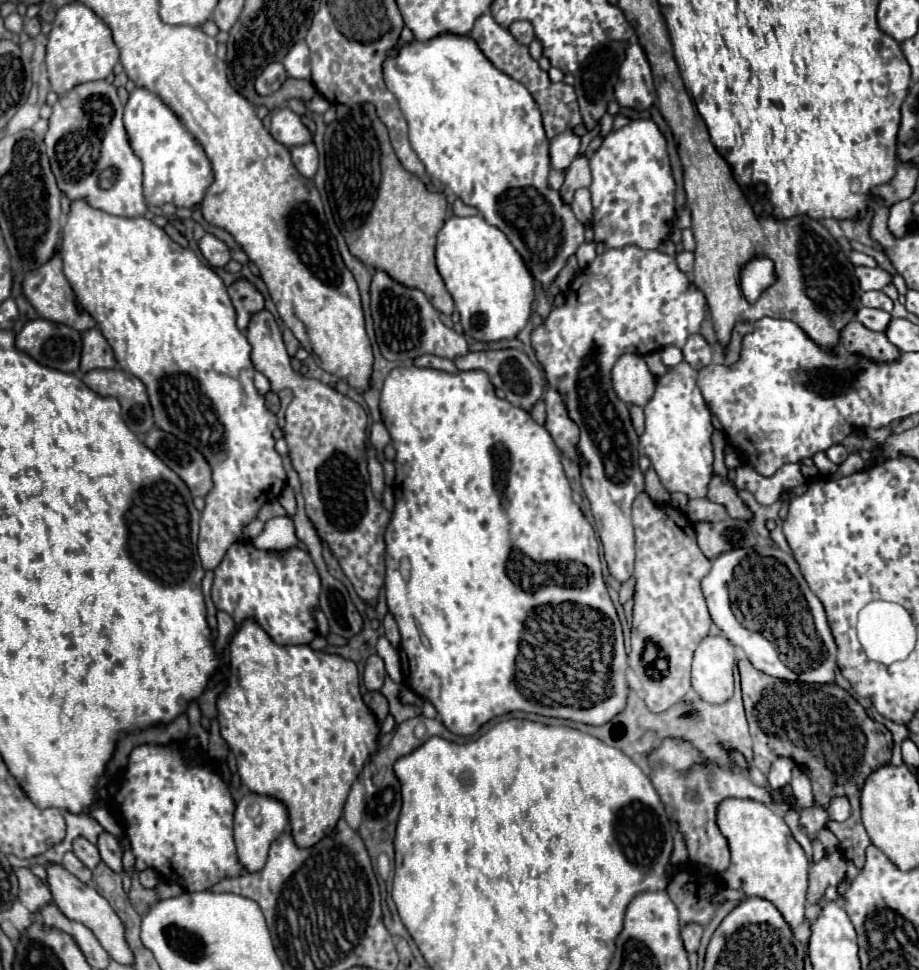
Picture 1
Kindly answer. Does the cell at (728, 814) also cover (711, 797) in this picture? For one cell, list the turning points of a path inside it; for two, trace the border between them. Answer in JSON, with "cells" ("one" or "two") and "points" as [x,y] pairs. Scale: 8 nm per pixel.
{"cells":"two","points":[[730,854],[727,838],[720,832],[717,825],[716,818],[719,805],[725,799],[732,798],[751,798],[753,801],[760,801],[767,805]]}

